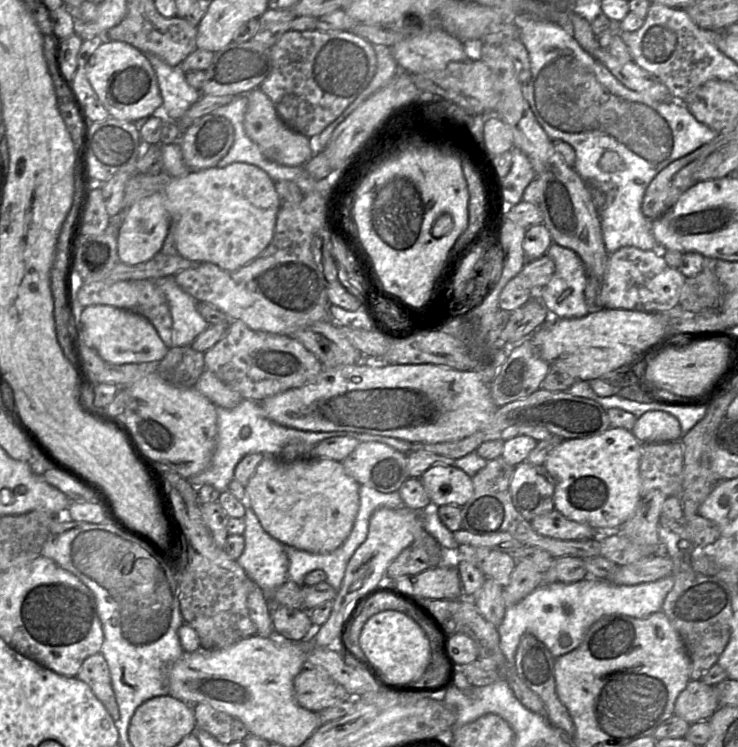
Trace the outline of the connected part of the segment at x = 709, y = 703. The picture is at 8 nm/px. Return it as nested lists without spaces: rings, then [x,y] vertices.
[[[690,680],[677,696],[674,715],[694,724],[708,720],[719,706],[715,686],[707,685],[702,680]]]

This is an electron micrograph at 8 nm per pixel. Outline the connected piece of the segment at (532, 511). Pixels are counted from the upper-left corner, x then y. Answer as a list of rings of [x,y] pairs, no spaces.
[[[524,461],[514,467],[509,490],[514,507],[529,522],[554,510],[554,480],[544,465]]]

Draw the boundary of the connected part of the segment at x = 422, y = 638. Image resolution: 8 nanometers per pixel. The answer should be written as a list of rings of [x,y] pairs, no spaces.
[[[386,610],[371,616],[361,630],[359,644],[365,659],[392,683],[418,681],[431,662],[431,645],[427,635],[412,618],[399,611]]]

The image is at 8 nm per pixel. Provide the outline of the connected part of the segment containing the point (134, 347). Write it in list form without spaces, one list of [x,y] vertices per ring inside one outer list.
[[[108,305],[87,306],[81,312],[78,326],[83,342],[95,350],[105,363],[116,365],[158,363],[169,350],[147,318],[125,309]]]

